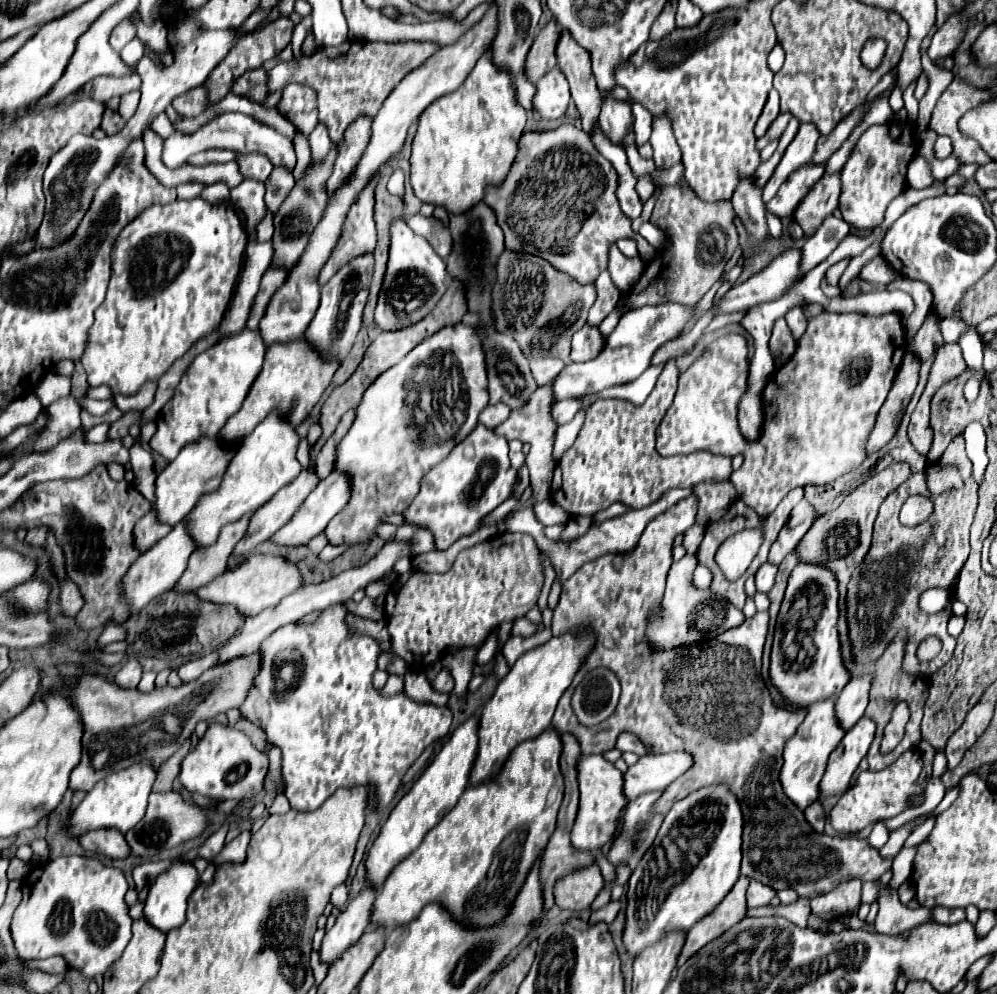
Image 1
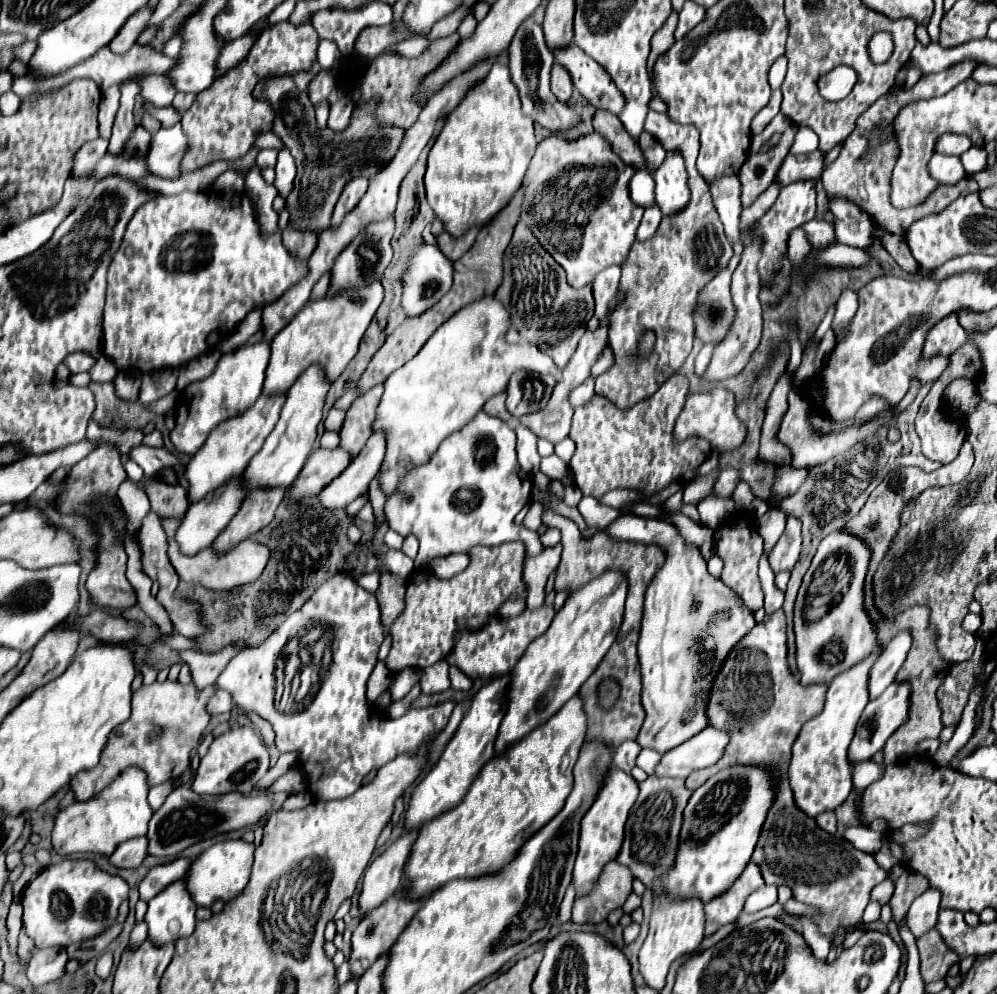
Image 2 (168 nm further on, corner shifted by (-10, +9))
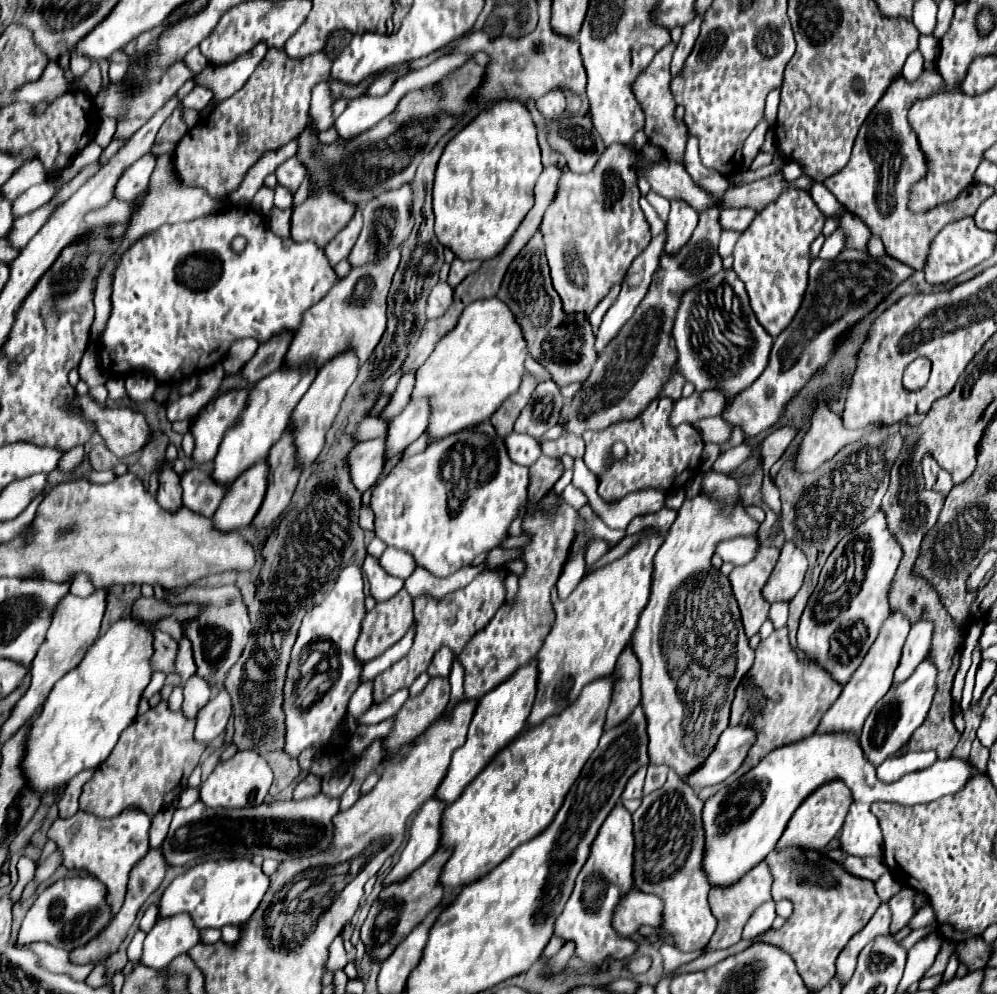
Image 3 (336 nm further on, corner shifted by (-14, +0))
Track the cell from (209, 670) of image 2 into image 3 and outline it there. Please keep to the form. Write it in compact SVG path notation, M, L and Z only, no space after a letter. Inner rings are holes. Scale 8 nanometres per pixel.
M197 674L191 676L185 686L183 686L183 704L181 704L181 712L187 718L195 718L197 712L209 702L209 684L199 678Z

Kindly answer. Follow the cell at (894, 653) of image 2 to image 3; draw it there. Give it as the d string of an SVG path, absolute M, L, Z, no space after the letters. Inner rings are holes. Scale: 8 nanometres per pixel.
M919 620L911 626L911 632L909 632L907 642L903 646L901 662L895 670L895 682L907 680L913 674L913 670L919 666L919 662L929 656L931 640L933 640L933 624L931 622Z

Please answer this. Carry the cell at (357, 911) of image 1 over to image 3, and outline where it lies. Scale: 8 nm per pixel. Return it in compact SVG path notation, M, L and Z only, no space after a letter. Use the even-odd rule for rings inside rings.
M429 798L419 808L419 812L415 814L413 824L409 828L409 842L401 854L401 860L395 864L395 868L389 872L389 876L383 880L383 886L389 886L389 884L399 882L405 876L409 876L439 848L441 816L443 816L445 806L447 804L437 798Z

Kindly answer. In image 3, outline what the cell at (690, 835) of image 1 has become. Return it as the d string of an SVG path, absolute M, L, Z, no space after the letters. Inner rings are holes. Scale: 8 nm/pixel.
M829 732L811 734L789 746L781 746L767 754L755 768L735 780L731 786L719 790L705 802L703 826L705 826L705 858L703 868L709 884L729 886L745 876L753 866L765 860L781 838L789 818L801 806L801 802L831 780L843 780L853 792L853 802L842 826L840 837L843 852L851 856L881 856L881 830L877 818L869 806L879 800L897 802L905 806L933 802L941 796L959 792L973 774L973 766L959 758L937 760L925 770L911 772L895 784L877 780L875 766L865 758L859 738L853 732Z

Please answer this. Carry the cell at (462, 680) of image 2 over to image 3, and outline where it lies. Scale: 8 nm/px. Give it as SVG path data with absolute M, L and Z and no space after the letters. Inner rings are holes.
M441 648L435 654L435 658L431 662L431 668L427 672L429 672L429 676L449 676L451 664L453 664L453 652L451 652L451 648Z

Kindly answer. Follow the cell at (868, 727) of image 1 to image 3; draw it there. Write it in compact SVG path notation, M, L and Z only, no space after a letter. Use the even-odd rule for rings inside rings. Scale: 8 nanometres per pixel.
M925 658L905 682L893 684L889 692L875 704L861 732L861 748L873 766L879 766L885 758L893 756L903 744L909 742L913 732L923 724L931 708L931 700L935 696L935 680L937 668L931 658Z

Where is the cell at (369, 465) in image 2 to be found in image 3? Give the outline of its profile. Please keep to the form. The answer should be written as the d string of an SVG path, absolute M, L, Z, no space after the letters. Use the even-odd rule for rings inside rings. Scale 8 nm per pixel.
M411 400L409 406L399 416L395 416L395 420L391 420L387 434L387 460L399 450L405 450L427 430L429 412L427 400Z

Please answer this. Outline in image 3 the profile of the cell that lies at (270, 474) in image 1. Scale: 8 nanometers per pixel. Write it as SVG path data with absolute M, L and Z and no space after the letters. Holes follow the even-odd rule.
M345 350L343 354L331 358L327 364L323 364L319 368L319 374L315 378L315 382L311 384L311 388L305 392L305 396L299 400L291 422L293 422L293 436L295 436L295 448L297 448L297 462L305 468L307 464L311 464L311 460L315 460L325 444L325 434L331 428L339 406L349 390L349 386L355 382L359 372L359 360L357 354L353 350Z

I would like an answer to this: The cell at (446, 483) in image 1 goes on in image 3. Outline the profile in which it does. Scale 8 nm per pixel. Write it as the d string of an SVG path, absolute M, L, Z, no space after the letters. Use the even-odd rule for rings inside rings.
M491 422L477 424L463 432L431 442L421 454L401 460L391 472L379 480L371 492L371 508L375 512L375 534L387 544L405 550L417 566L427 568L435 576L449 576L469 566L475 556L487 554L507 538L509 524L517 518L517 508L527 500L529 470L515 464L497 436Z

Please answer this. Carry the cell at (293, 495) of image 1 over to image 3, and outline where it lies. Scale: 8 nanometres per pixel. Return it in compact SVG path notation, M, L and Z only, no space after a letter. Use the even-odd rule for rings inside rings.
M373 438L357 444L349 456L355 488L359 488L359 492L369 490L383 472L385 462L387 462L385 438Z

